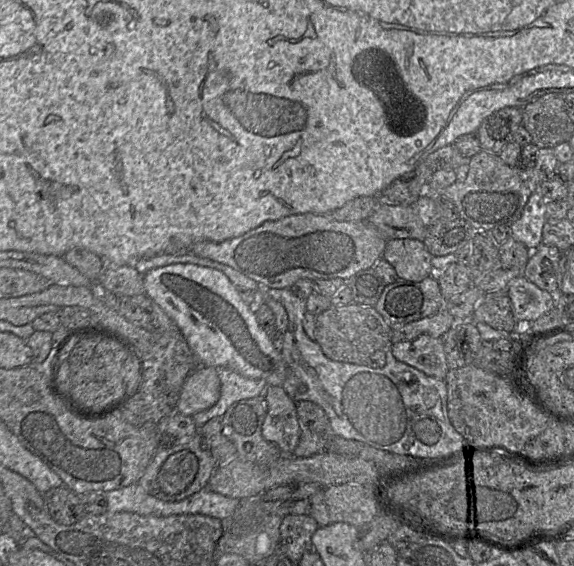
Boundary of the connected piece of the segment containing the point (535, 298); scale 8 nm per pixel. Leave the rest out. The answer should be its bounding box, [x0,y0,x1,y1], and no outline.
[506,275,556,326]

